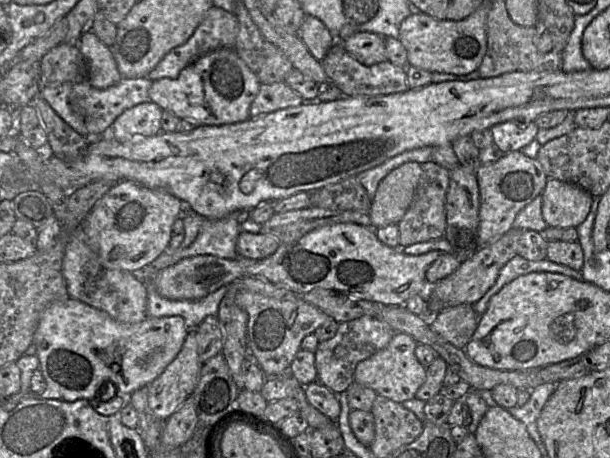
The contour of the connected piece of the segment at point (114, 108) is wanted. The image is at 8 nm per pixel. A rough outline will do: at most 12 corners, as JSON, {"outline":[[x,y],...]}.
{"outline":[[148,77],[106,89],[42,84],[38,95],[90,142],[149,100]]}

